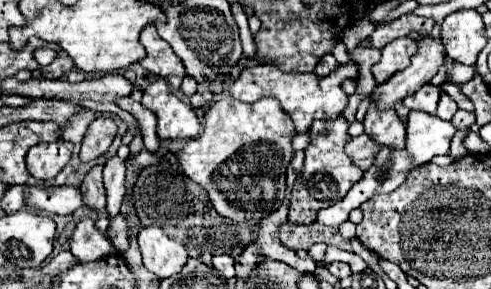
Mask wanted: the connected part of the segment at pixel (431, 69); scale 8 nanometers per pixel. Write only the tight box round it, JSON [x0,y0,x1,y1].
[371,37,445,111]

